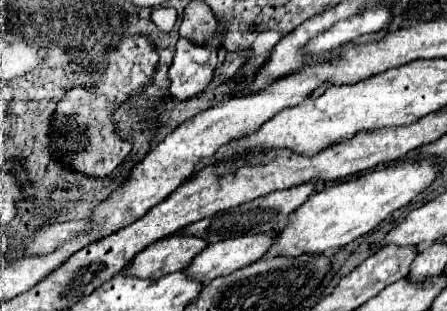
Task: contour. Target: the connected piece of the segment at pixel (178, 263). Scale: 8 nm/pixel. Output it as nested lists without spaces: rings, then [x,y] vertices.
[[[172,234],[156,242],[152,248],[146,248],[132,260],[126,268],[128,274],[140,278],[160,278],[176,270],[184,270],[204,248],[208,246],[206,240],[192,236],[192,234]]]

